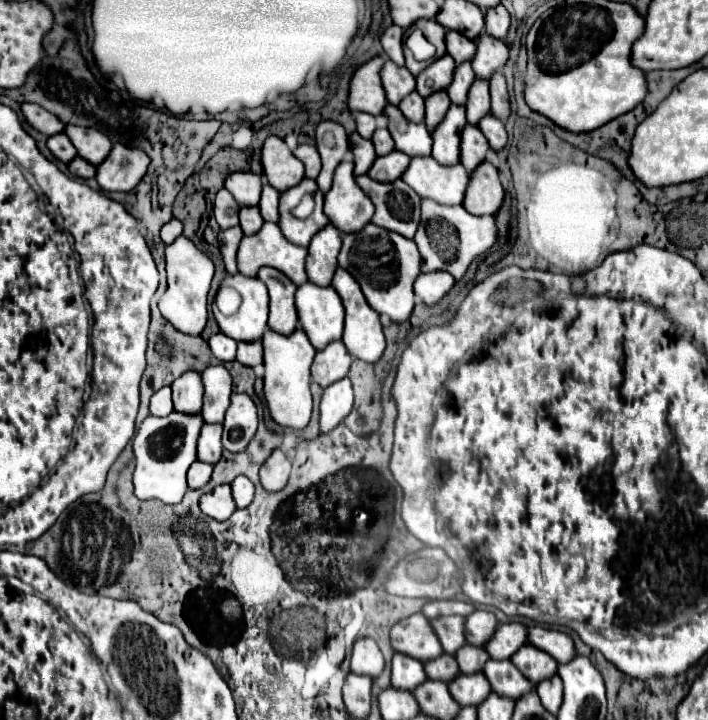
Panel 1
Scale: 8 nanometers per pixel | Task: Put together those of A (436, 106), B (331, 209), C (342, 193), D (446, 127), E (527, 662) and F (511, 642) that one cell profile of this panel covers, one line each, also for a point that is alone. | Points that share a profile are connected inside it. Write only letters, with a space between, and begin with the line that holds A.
A
B C
D
E
F

